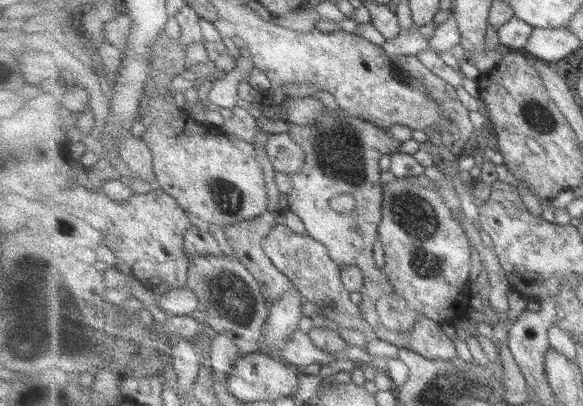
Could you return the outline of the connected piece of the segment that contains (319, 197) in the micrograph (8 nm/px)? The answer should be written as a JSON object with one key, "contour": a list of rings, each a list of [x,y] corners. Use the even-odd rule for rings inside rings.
{"contour":[[[327,108],[316,123],[292,124],[289,133],[290,138],[305,151],[304,165],[290,177],[292,189],[287,195],[289,208],[301,219],[306,234],[326,245],[333,260],[341,267],[357,265],[364,272],[365,286],[360,291],[360,307],[379,339],[415,351],[432,361],[458,359],[454,339],[439,322],[422,316],[410,332],[403,333],[389,330],[377,312],[377,301],[395,293],[389,277],[376,267],[374,261],[374,241],[379,239],[379,228],[383,221],[384,191],[380,183],[380,161],[382,157],[396,154],[400,141],[368,121],[342,110],[336,112]],[[340,194],[352,194],[356,198],[357,206],[353,211],[337,213],[332,209],[329,201]]]}

